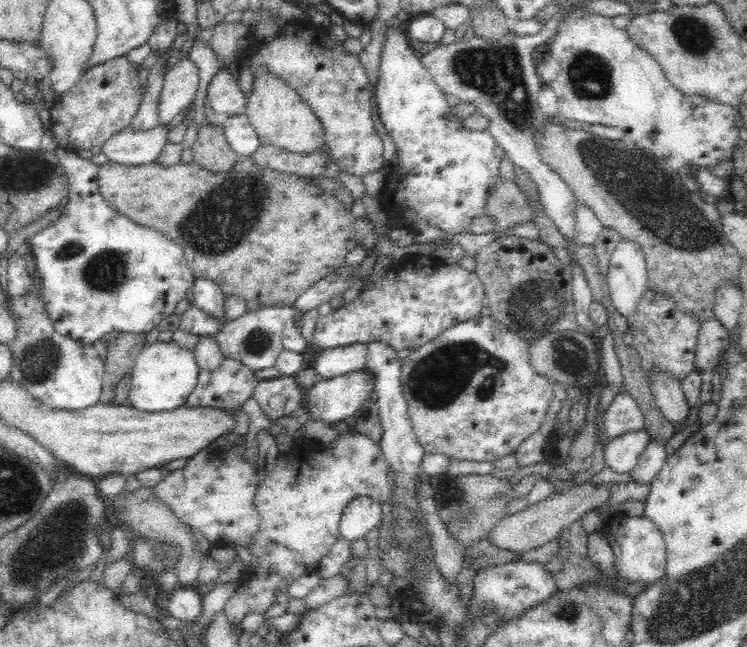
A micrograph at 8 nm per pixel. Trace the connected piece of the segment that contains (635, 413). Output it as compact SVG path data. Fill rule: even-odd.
M623 391L610 403L604 414L604 429L609 439L614 439L628 431L644 429L642 414L636 399Z

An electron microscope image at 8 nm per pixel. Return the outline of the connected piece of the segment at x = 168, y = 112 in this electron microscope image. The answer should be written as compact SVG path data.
M189 57L176 61L166 71L158 104L162 124L170 122L192 104L198 92L198 73L198 67Z

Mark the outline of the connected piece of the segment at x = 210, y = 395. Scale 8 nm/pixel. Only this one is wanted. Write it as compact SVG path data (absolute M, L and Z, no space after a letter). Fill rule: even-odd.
M224 357L216 370L199 368L195 389L188 395L186 405L238 409L253 396L257 382L250 367L232 357Z

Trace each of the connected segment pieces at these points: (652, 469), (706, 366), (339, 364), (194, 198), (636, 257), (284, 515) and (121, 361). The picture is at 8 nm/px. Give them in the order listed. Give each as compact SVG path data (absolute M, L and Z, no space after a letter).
M650 438L650 442L646 444L646 448L639 456L636 466L629 472L630 478L638 484L649 484L653 478L662 470L664 462L666 462L666 449L664 444Z
M716 317L701 323L698 332L694 369L704 374L712 370L730 344L730 333Z
M366 343L324 349L316 356L313 368L321 379L342 376L364 369L367 363L367 354Z
M241 155L234 168L222 174L209 172L201 168L196 162L191 164L180 163L176 166L161 166L157 163L144 166L126 166L108 161L106 164L99 166L99 186L104 201L110 207L114 207L119 214L130 218L142 226L160 231L166 238L180 244L186 257L187 265L195 278L206 278L213 281L225 295L238 295L246 301L257 300L260 305L263 304L264 306L292 307L296 299L303 292L306 292L308 288L317 284L328 274L335 272L340 264L345 262L345 256L348 252L357 246L354 230L354 221L356 219L351 214L351 210L346 209L345 205L338 198L326 193L320 186L316 186L314 182L305 177L277 172L270 168L261 168L258 164L255 166L251 158Z
M620 239L609 257L607 279L613 307L627 318L648 288L644 251L636 241Z
M358 431L341 432L331 443L303 441L286 452L280 452L274 469L266 475L259 475L259 483L253 498L253 507L259 516L255 535L247 548L254 556L254 562L241 572L238 589L225 604L224 612L232 626L239 630L246 615L264 614L276 604L276 594L287 594L288 586L305 573L318 568L325 554L330 552L332 544L340 538L340 518L344 508L354 498L368 496L372 500L386 505L389 496L388 466L379 444L366 434Z
M147 332L118 333L116 339L107 344L107 355L101 384L100 402L116 405L116 385L133 368L136 356L146 346L145 338Z

